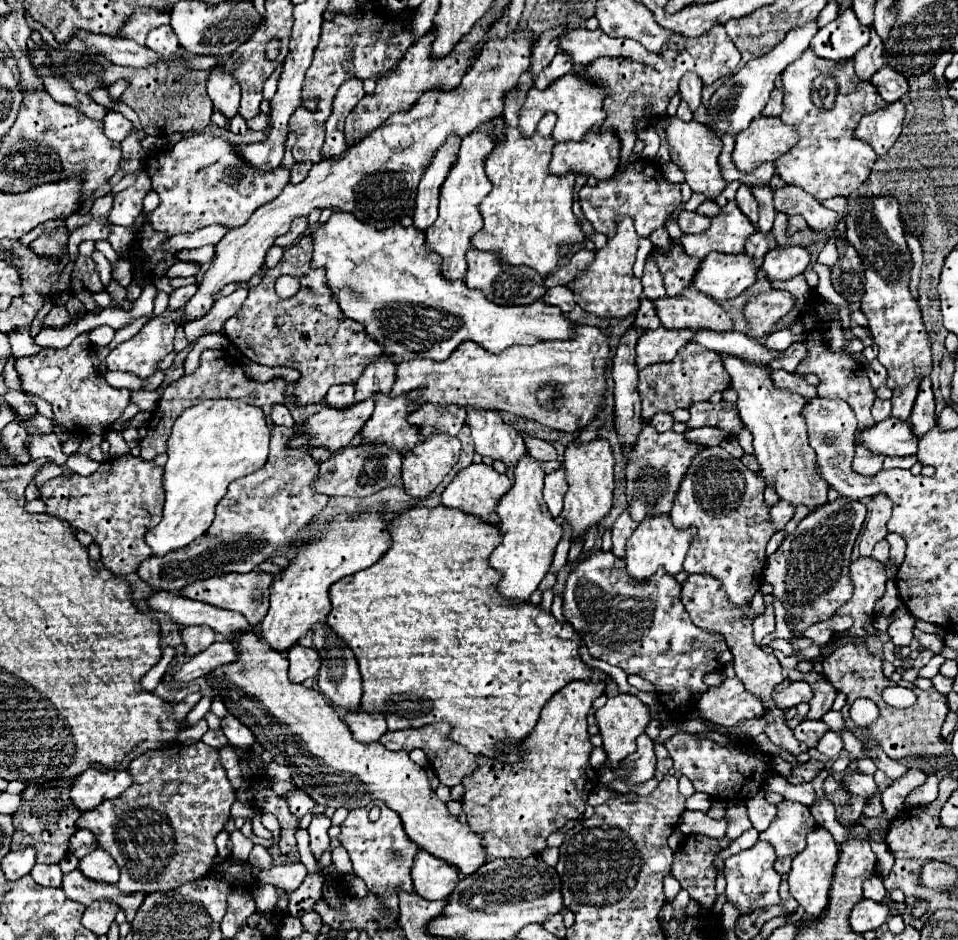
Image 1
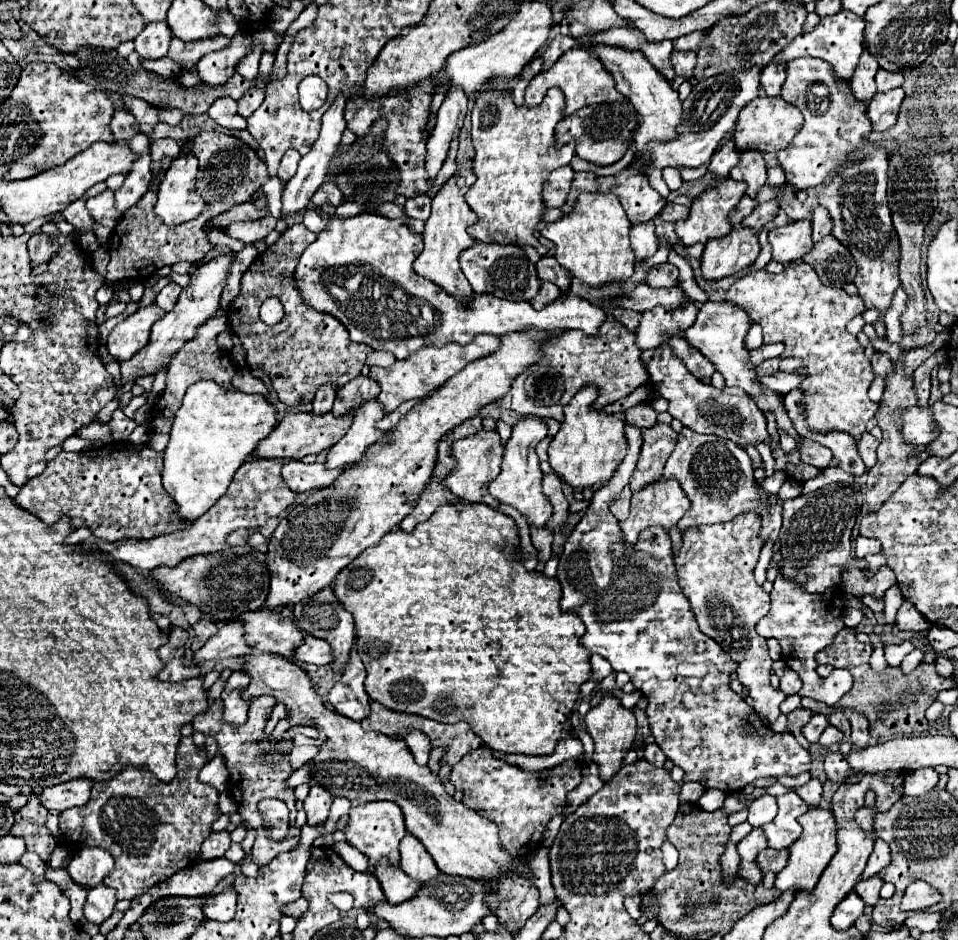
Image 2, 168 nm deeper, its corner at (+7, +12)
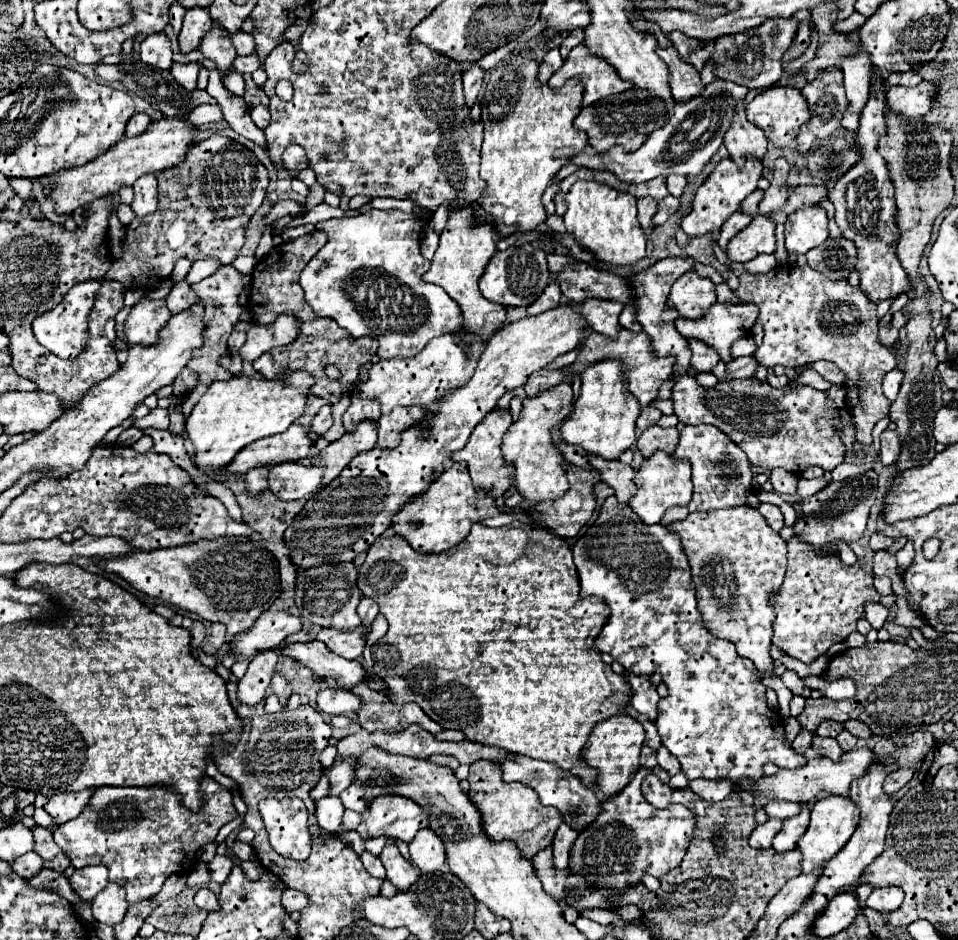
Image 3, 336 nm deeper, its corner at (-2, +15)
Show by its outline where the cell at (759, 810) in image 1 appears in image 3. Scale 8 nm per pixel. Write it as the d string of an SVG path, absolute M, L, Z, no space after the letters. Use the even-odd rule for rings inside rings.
M770 801L764 809L766 809L768 817L790 819L790 817L796 817L802 807L798 803L788 803L788 801Z

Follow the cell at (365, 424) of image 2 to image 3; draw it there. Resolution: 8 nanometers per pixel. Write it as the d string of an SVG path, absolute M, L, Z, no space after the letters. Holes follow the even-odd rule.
M362 421L358 425L358 431L346 433L340 441L330 443L324 451L320 451L314 459L312 465L324 467L324 477L322 485L328 485L332 479L340 475L340 471L360 453L374 449L376 445L376 423L372 421Z

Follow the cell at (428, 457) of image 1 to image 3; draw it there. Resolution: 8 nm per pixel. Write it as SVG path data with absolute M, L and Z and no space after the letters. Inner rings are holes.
M454 465L450 471L444 471L420 497L414 497L412 501L408 501L408 505L404 505L404 509L400 513L396 513L396 517L392 517L392 529L396 535L404 537L418 553L442 553L454 545L458 545L460 541L466 539L466 533L470 531L470 525L474 523L482 523L486 527L504 527L508 523L514 523L514 521L520 521L522 523L534 524L534 519L526 513L511 513L503 514L496 509L496 501L492 499L490 493L486 493L484 489L476 489L472 485L472 479L466 471L466 467L460 471L458 467L464 467L464 465Z

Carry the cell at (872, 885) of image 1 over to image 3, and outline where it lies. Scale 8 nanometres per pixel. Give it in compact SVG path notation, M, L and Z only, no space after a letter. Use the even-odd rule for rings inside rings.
M882 887L874 889L866 901L866 905L874 911L880 913L890 913L896 911L904 901L904 891L900 887Z

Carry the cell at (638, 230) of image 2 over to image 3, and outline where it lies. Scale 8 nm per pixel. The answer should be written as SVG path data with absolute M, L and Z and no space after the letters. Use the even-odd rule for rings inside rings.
M644 197L638 201L638 221L644 233L652 231L652 215L656 213L656 201L652 197Z

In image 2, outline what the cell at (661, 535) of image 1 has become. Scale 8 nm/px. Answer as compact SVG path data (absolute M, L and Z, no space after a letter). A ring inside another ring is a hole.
M661 478L659 482L649 484L643 490L639 490L639 492L633 494L633 498L631 498L631 514L619 526L621 526L623 534L625 534L625 542L629 546L635 546L639 542L639 534L643 530L647 530L651 526L663 526L669 532L673 526L677 526L677 522L685 516L687 510L689 510L689 500L683 494L683 490L677 484L677 480L665 480L665 478Z

